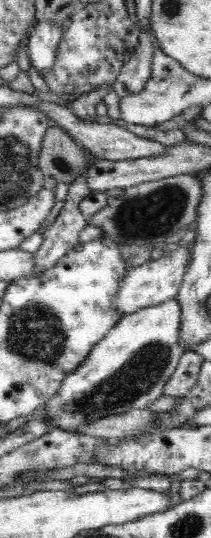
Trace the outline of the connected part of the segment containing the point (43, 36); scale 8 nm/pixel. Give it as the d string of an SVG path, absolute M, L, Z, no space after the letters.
M50 22L37 23L30 31L27 45L30 67L42 78L46 78L54 66L63 34L64 30L60 25L52 25Z

